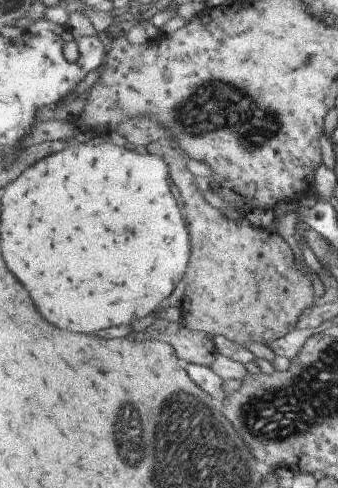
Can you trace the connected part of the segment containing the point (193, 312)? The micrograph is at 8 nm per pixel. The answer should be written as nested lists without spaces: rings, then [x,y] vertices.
[[[167,140],[152,142],[144,146],[147,153],[163,157],[169,164],[175,189],[182,195],[182,202],[186,207],[186,222],[190,223],[190,245],[192,245],[192,257],[190,257],[190,275],[184,275],[185,288],[180,303],[180,311],[184,323],[193,330],[206,332],[207,335],[223,336],[246,348],[263,349],[271,340],[276,341],[288,335],[294,327],[297,327],[298,319],[302,311],[306,311],[314,301],[314,283],[312,279],[298,269],[294,249],[289,242],[280,237],[270,228],[253,227],[250,224],[238,225],[236,221],[224,217],[220,209],[212,207],[198,185],[194,183],[194,177],[188,171],[189,157],[183,149]]]

